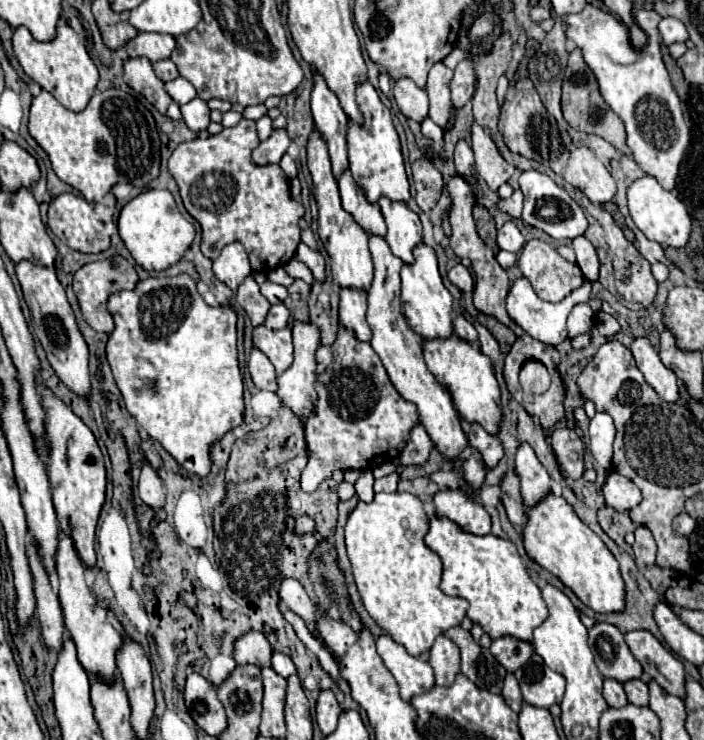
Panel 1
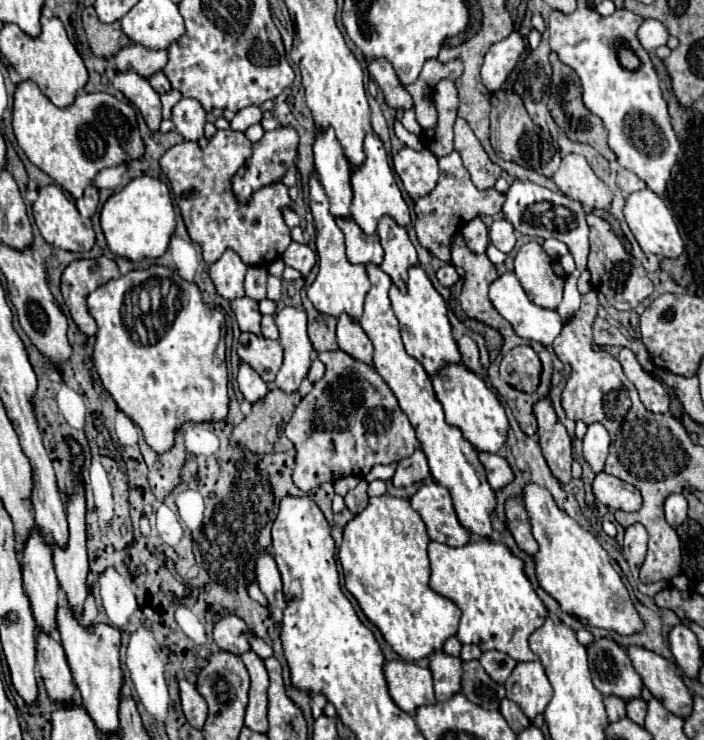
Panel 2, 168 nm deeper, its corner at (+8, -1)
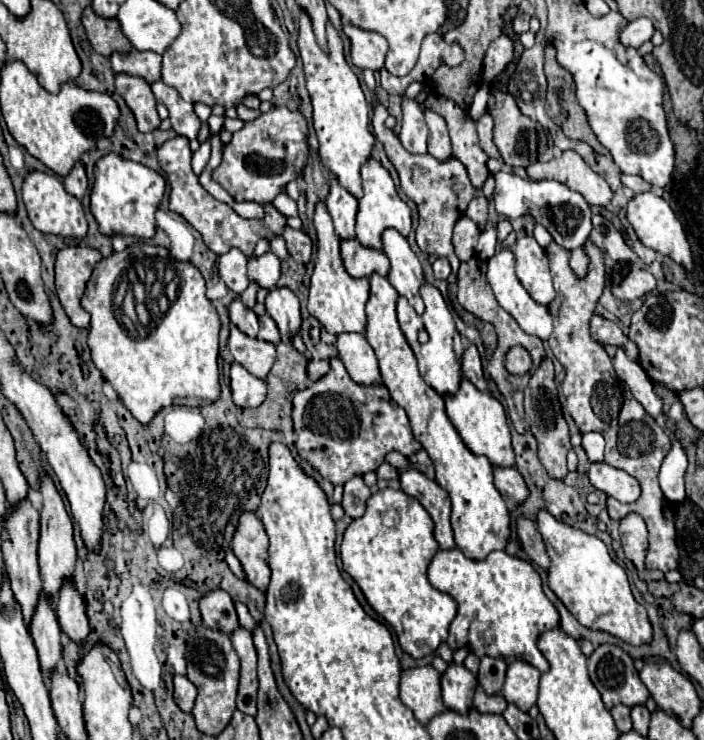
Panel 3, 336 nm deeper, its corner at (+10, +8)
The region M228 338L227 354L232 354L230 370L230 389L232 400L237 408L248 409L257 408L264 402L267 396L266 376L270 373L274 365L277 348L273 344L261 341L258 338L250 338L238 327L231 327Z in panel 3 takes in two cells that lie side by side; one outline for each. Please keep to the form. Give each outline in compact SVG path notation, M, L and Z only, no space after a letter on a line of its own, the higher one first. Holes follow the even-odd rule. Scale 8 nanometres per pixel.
M231 327L229 334L227 354L234 356L231 362L240 364L252 376L265 380L274 365L277 348L258 338L246 336L238 327Z
M231 362L230 389L237 408L257 408L267 396L265 380L252 376L248 370L236 362Z

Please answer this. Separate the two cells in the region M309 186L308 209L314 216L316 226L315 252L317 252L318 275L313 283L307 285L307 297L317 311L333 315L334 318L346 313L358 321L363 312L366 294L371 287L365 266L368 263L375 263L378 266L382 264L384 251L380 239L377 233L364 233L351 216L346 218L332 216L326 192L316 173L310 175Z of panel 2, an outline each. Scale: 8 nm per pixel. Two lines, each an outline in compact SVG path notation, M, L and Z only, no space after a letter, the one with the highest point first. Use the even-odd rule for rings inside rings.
M316 173L310 175L309 186L308 209L314 216L313 220L316 226L315 252L317 252L318 275L313 283L307 285L307 297L317 311L333 315L334 318L339 317L341 313L346 313L358 321L363 312L366 294L371 287L366 267L362 264L352 263L346 256L344 235L336 224L336 218L330 213L326 192L324 192L324 187Z
M350 217L336 218L336 224L345 238L346 256L354 264L366 266L368 263L382 264L384 251L377 233L367 234Z

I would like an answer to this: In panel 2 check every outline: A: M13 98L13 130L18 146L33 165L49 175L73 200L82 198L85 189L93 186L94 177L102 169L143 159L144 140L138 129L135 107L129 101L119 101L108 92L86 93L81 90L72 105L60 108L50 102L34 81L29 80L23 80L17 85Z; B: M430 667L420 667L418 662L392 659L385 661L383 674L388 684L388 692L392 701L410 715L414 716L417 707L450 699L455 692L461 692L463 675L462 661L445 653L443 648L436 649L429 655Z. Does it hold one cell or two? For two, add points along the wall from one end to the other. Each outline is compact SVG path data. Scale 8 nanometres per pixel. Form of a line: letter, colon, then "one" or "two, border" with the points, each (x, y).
A: one
B: two, border (429, 667), (432, 675), (432, 689), (436, 700)

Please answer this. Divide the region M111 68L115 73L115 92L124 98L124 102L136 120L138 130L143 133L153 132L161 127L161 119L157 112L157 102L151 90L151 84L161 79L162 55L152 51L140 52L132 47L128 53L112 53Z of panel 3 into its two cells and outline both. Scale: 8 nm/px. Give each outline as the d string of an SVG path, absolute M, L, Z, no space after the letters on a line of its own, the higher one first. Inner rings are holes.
M132 47L128 53L112 53L109 60L115 75L129 74L129 76L144 78L148 84L161 79L161 54L155 54L152 51L140 52Z
M117 74L115 92L124 98L140 132L149 133L161 127L156 98L151 90L151 84L144 81L144 78Z

